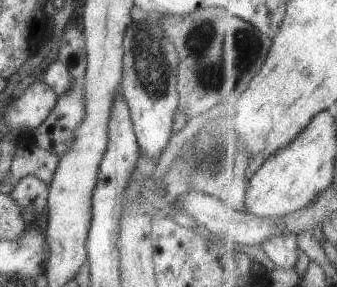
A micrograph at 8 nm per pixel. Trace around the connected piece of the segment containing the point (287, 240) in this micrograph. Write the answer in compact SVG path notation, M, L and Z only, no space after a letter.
M276 234L260 245L260 253L266 254L275 264L276 268L294 270L300 258L300 248L296 234Z

